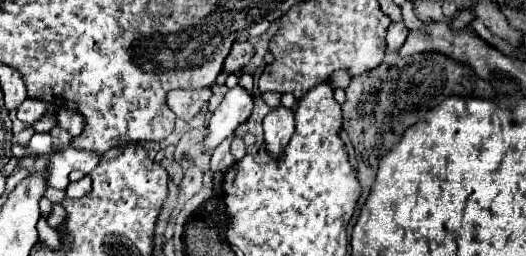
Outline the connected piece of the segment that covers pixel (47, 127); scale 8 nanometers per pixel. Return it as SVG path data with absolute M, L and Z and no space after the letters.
M48 106L48 114L46 114L42 120L38 120L38 122L32 124L34 132L50 132L50 130L56 126L54 112L56 112L56 108L54 108L54 106Z

